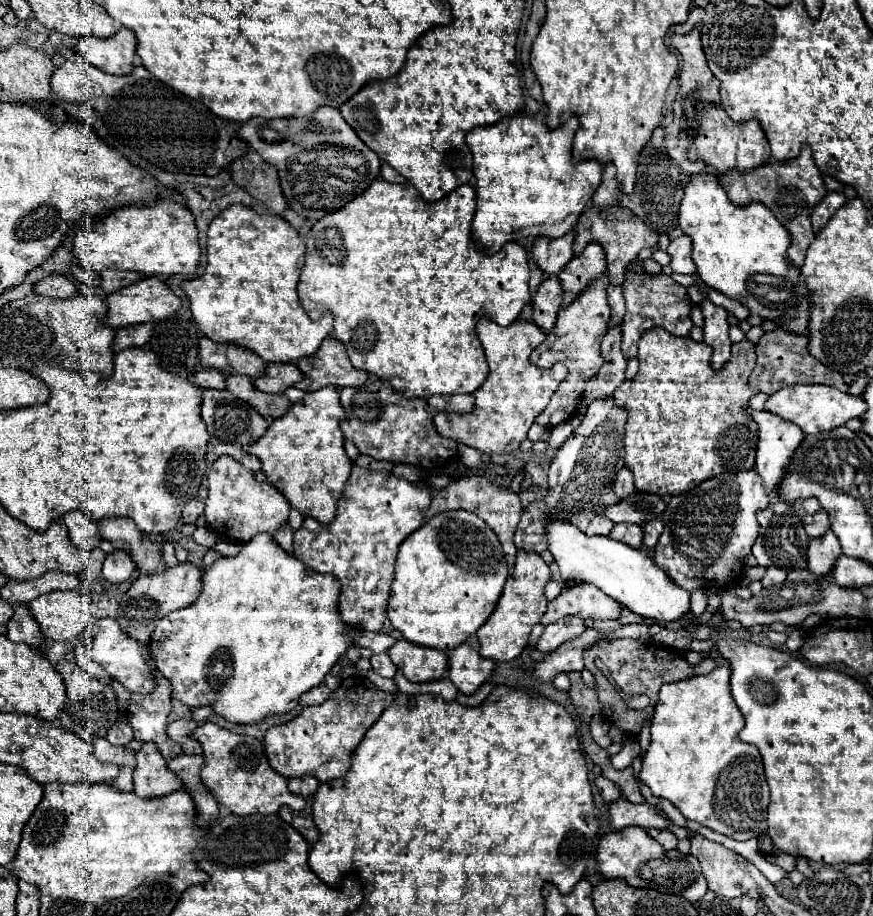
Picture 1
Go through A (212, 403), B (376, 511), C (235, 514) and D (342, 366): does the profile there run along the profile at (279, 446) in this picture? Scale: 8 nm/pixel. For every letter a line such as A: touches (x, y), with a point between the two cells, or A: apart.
A: touches (254, 441)
B: touches (336, 503)
C: touches (280, 492)
D: touches (322, 387)

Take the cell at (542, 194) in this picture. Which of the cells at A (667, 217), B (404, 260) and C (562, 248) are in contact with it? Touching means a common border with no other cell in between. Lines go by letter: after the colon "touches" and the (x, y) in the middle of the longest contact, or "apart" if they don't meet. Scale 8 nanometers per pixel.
A: touches (599, 184)
B: touches (471, 224)
C: touches (552, 237)

